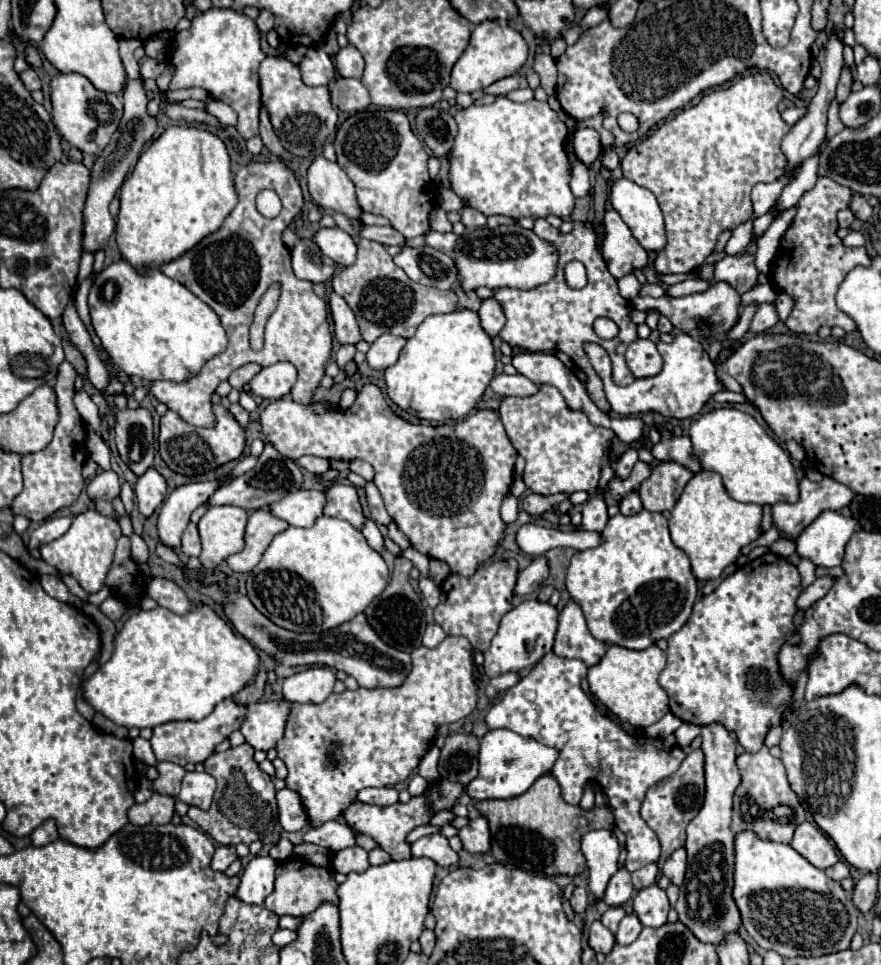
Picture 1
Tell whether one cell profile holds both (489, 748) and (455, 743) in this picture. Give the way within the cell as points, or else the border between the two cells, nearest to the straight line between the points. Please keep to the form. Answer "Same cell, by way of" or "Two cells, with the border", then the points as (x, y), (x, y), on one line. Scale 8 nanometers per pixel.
Two cells, with the border (465, 787), (466, 784), (468, 784), (468, 782), (471, 782), (478, 775), (478, 752), (480, 739)

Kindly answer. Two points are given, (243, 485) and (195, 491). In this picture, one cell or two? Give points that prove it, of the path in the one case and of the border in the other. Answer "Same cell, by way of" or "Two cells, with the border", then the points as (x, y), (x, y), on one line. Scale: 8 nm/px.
Two cells, with the border (205, 503), (222, 484), (231, 481), (231, 479), (238, 478), (238, 476), (243, 476), (248, 470), (254, 468), (257, 458)

